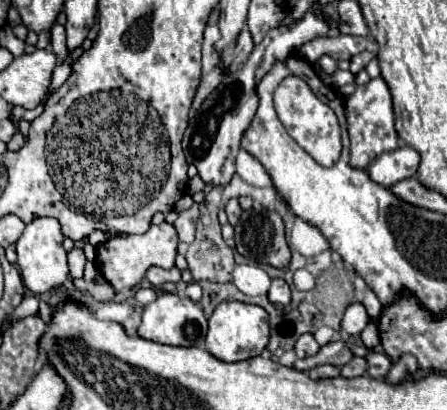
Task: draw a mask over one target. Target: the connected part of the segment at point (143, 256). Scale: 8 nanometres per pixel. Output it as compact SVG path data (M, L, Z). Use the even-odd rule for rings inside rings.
M169 223L151 225L147 233L143 235L113 235L107 243L101 243L97 247L97 259L95 265L99 267L101 275L107 279L109 285L113 285L117 291L125 287L135 287L145 279L145 273L149 267L157 265L163 269L175 267L175 251L177 251L177 231Z

